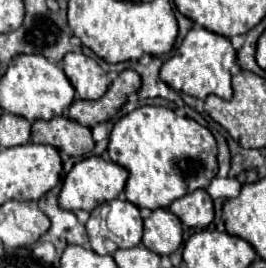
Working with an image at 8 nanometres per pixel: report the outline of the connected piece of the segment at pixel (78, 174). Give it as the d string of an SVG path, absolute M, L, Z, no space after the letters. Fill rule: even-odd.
M101 156L83 158L65 176L63 188L61 188L61 194L59 194L59 206L63 210L87 210L87 212L91 212L99 204L117 198L119 192L125 188L127 176L129 174L125 172L125 168L121 168L119 164L113 164L113 162L103 160Z

